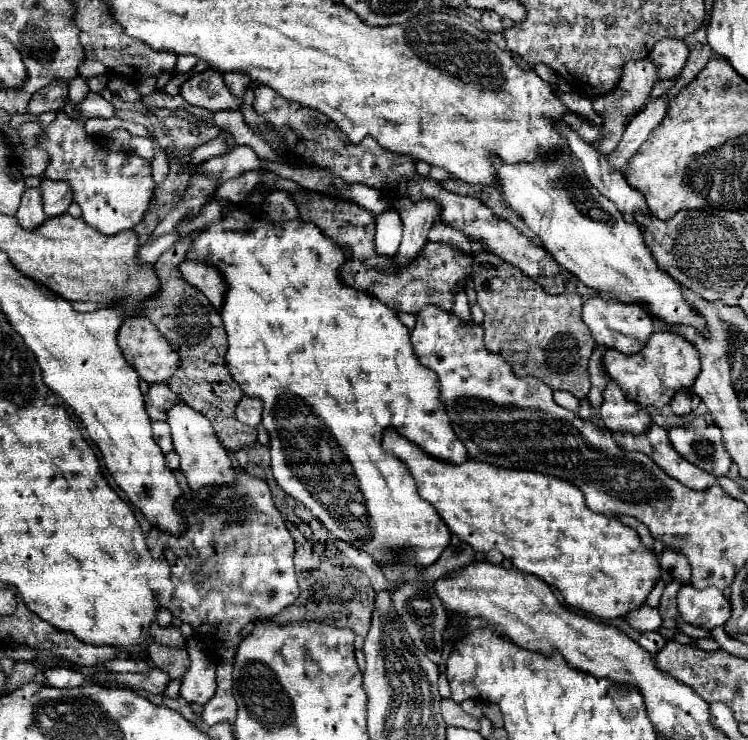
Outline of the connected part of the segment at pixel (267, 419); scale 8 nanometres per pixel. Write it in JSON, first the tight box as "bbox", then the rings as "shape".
{"bbox":[178,200,468,568],"shape":[[[212,200],[206,204],[204,212],[198,214],[194,220],[190,222],[182,222],[178,226],[178,234],[180,238],[192,234],[194,230],[200,230],[200,234],[194,240],[192,250],[188,252],[188,258],[204,258],[208,260],[208,264],[218,266],[218,270],[224,274],[224,280],[228,282],[228,292],[224,298],[224,306],[222,306],[222,320],[224,320],[224,328],[228,334],[228,354],[226,354],[226,364],[230,368],[230,374],[234,376],[234,380],[240,384],[242,392],[246,396],[258,396],[264,402],[264,416],[262,416],[262,424],[270,434],[270,452],[272,452],[272,472],[274,472],[274,480],[278,482],[278,486],[292,498],[296,498],[298,502],[302,502],[312,514],[314,518],[318,518],[330,532],[334,538],[344,540],[356,548],[360,548],[362,552],[370,554],[374,558],[374,562],[378,566],[386,566],[398,560],[398,556],[406,550],[410,550],[416,558],[416,566],[418,568],[428,568],[430,564],[434,564],[440,554],[448,548],[450,544],[450,530],[448,526],[442,522],[440,516],[436,516],[436,510],[432,504],[428,504],[426,500],[422,500],[416,492],[416,484],[414,478],[410,476],[406,464],[394,456],[392,452],[386,452],[382,448],[382,436],[388,428],[394,428],[400,436],[408,438],[412,444],[416,444],[418,448],[422,448],[424,452],[428,452],[428,456],[450,462],[450,464],[462,464],[468,460],[468,452],[462,444],[462,440],[456,436],[452,424],[448,422],[448,416],[444,414],[442,402],[440,402],[440,384],[438,384],[438,376],[434,376],[434,372],[430,372],[428,368],[422,368],[422,364],[418,362],[412,344],[410,344],[410,330],[398,320],[398,314],[392,308],[386,308],[386,304],[382,304],[380,300],[374,300],[374,296],[366,294],[366,292],[356,292],[354,288],[342,288],[342,284],[338,284],[338,268],[344,264],[344,252],[334,246],[334,242],[326,236],[322,236],[322,232],[318,232],[318,226],[312,222],[300,222],[290,220],[290,222],[278,222],[272,224],[264,218],[260,218],[258,214],[246,210],[244,206],[232,206],[228,210],[228,214],[222,218],[222,210],[230,208],[232,204],[228,204],[226,200]]]}

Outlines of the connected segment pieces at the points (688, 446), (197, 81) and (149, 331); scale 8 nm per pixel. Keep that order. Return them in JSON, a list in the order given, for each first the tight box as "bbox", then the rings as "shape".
[{"bbox":[668,418,732,478],"shape":[[[694,418],[690,426],[678,426],[668,432],[676,452],[700,470],[720,478],[726,476],[732,458],[722,442],[718,426],[708,424],[704,418]]]},{"bbox":[180,70,244,112],"shape":[[[206,70],[202,74],[196,74],[188,82],[184,82],[180,94],[192,106],[200,106],[210,112],[242,110],[242,104],[244,104],[242,98],[234,96],[226,88],[222,74],[216,70]]]},{"bbox":[118,316,180,384],"shape":[[[134,316],[134,318],[124,320],[124,324],[118,330],[118,346],[122,348],[126,362],[136,370],[140,380],[144,380],[148,384],[168,382],[170,376],[180,366],[178,352],[168,344],[166,338],[160,336],[158,328],[154,328],[154,324],[150,324],[150,320],[144,316]]]}]

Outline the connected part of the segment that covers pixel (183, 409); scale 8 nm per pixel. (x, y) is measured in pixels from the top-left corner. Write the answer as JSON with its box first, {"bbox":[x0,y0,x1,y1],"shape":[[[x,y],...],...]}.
{"bbox":[168,404,236,490],"shape":[[[178,404],[168,412],[168,424],[172,428],[172,440],[174,440],[174,450],[180,456],[180,472],[186,476],[186,482],[192,490],[200,490],[204,486],[230,486],[236,484],[236,470],[232,466],[232,458],[216,438],[216,432],[194,408],[188,404]]]}

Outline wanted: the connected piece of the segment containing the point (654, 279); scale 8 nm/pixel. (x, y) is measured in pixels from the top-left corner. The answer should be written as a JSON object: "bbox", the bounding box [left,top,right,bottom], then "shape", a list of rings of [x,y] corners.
{"bbox":[498,152,710,336],"shape":[[[570,152],[550,160],[550,164],[546,160],[538,160],[538,164],[498,164],[498,178],[506,204],[524,218],[554,260],[578,276],[580,282],[598,290],[604,300],[640,304],[666,328],[684,324],[696,328],[702,336],[710,336],[704,316],[686,304],[676,280],[654,260],[642,230],[626,222],[614,202],[590,188],[590,182],[582,176],[582,164]]]}

